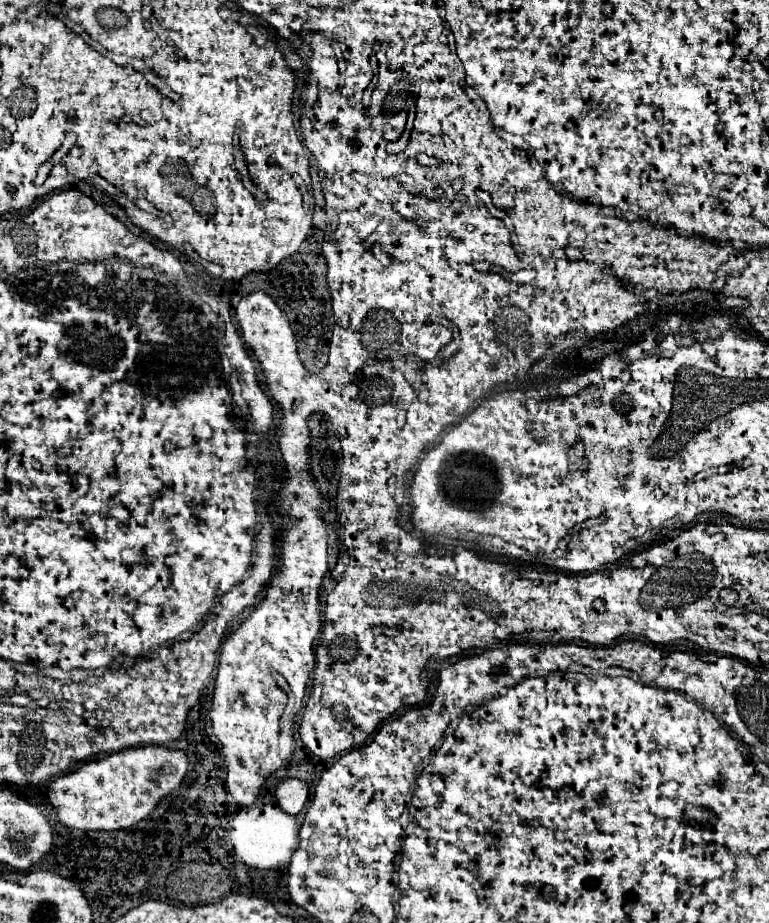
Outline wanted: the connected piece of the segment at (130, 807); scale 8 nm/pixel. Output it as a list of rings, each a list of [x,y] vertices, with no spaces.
[[[145,746],[131,748],[107,754],[105,758],[97,758],[93,762],[83,764],[79,770],[59,776],[47,784],[47,800],[57,810],[57,818],[67,828],[77,828],[83,832],[89,830],[123,830],[131,828],[139,820],[147,818],[157,804],[167,798],[185,778],[187,774],[187,756],[183,750],[169,750],[165,746]]]

